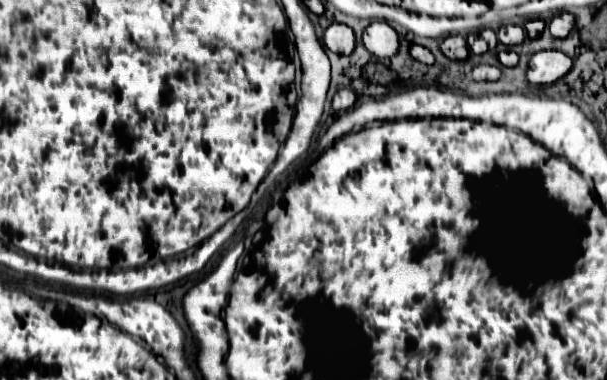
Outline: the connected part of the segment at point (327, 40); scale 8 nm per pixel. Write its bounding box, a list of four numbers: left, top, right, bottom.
[323,23,355,55]

